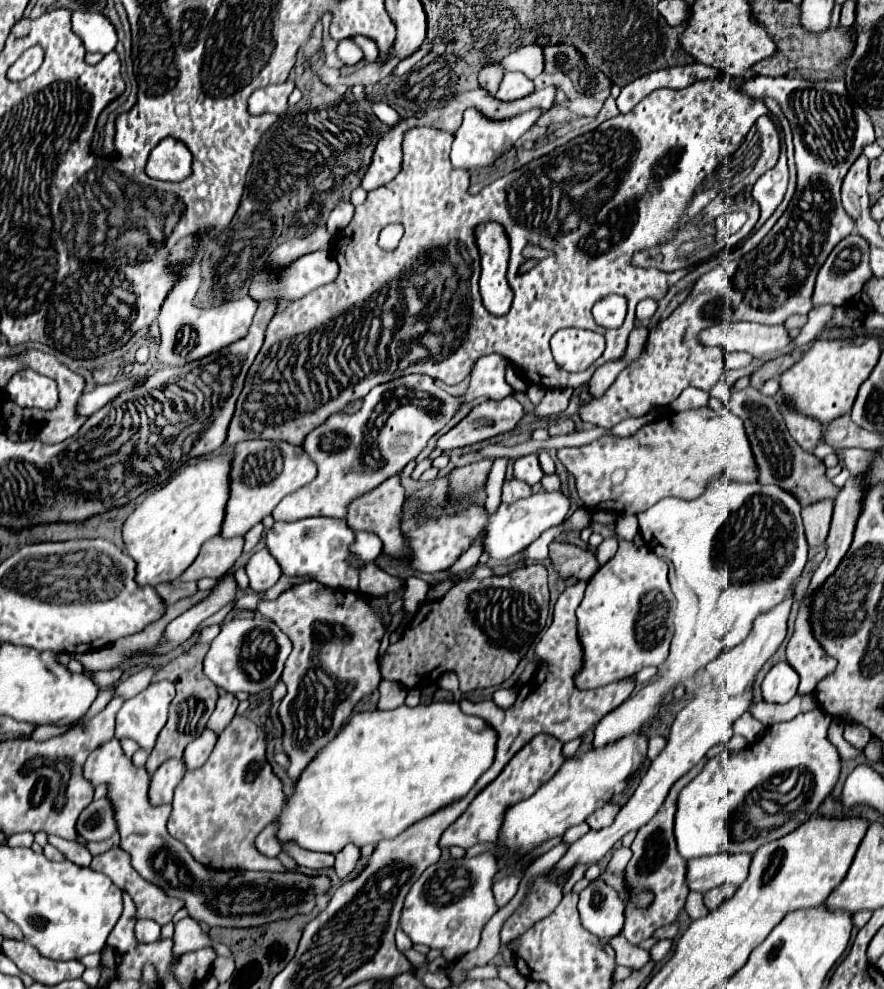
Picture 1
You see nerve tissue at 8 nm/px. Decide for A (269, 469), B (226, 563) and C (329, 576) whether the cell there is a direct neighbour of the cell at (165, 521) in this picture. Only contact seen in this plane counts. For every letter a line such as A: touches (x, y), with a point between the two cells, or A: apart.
A: touches (227, 493)
B: touches (196, 556)
C: apart

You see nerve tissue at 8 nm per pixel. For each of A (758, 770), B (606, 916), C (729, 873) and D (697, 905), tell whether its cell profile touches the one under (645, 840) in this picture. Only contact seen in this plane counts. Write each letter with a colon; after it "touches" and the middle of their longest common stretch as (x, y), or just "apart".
A: touches (675, 812)
B: touches (624, 917)
C: touches (686, 876)
D: touches (687, 900)

